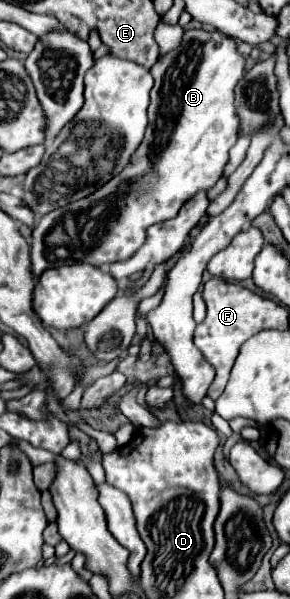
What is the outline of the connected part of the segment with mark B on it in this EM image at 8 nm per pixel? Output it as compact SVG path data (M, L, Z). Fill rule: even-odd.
M189 29L183 33L181 45L161 55L151 67L155 87L151 89L149 125L141 145L131 155L125 169L91 193L63 209L55 209L39 219L33 231L31 243L31 265L35 277L53 265L89 263L103 265L129 259L147 239L147 229L155 223L167 221L177 215L181 205L195 193L211 189L229 161L229 149L239 137L239 115L235 109L235 87L245 77L245 59L237 51L233 37L223 31L199 31Z

